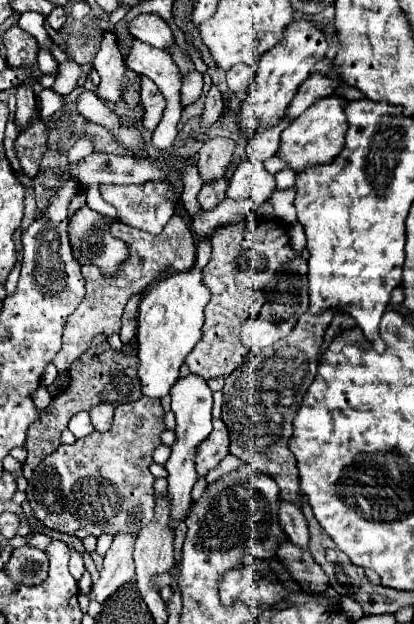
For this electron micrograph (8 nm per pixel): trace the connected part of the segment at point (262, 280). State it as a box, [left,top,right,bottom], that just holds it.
[185,216,293,380]

